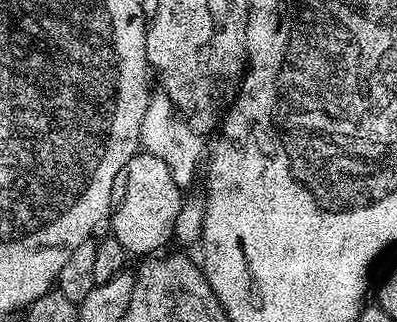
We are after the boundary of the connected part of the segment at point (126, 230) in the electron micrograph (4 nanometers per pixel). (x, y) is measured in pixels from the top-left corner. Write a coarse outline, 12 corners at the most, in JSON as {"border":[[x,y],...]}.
{"border":[[138,152],[111,210],[131,256],[174,241],[183,201],[171,168]]}

